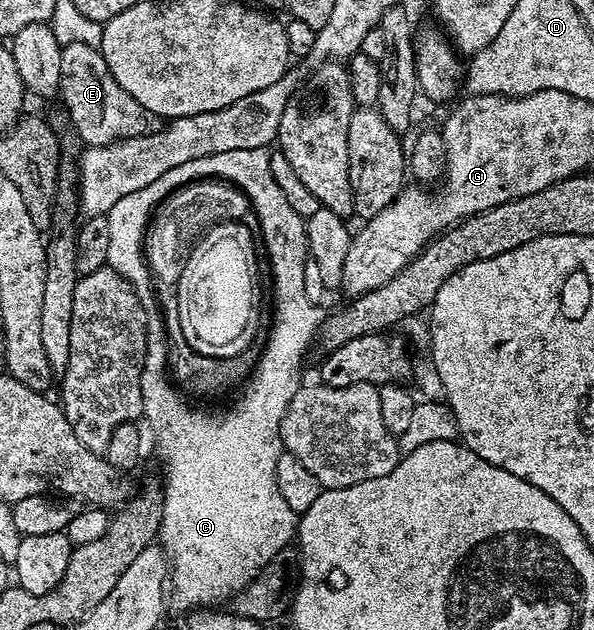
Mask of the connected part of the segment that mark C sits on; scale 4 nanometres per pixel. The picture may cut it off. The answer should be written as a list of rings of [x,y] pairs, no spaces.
[[[267,148],[260,149],[232,149],[232,153],[212,153],[212,157],[196,157],[196,161],[184,161],[184,165],[176,165],[176,169],[168,169],[168,173],[164,173],[164,177],[156,177],[156,181],[152,181],[152,185],[144,185],[144,189],[136,189],[136,193],[128,193],[124,197],[120,197],[120,201],[116,201],[116,205],[112,205],[112,209],[106,212],[105,217],[108,221],[108,230],[112,242],[108,245],[108,261],[106,266],[112,268],[116,273],[120,273],[120,277],[124,277],[128,281],[130,288],[138,294],[139,299],[146,301],[152,295],[152,276],[150,269],[146,265],[146,257],[144,254],[144,240],[146,238],[146,225],[150,221],[151,214],[155,207],[162,202],[166,196],[171,195],[177,187],[183,187],[186,183],[193,183],[195,179],[215,178],[219,181],[225,181],[238,190],[246,194],[246,199],[250,202],[250,206],[254,209],[254,216],[258,219],[258,230],[262,237],[262,245],[264,248],[265,258],[270,258],[270,275],[274,278],[274,324],[269,324],[268,334],[266,337],[266,345],[262,348],[262,356],[258,359],[258,364],[254,366],[254,370],[250,372],[249,379],[246,380],[241,388],[242,396],[235,401],[231,407],[226,407],[223,411],[201,411],[198,407],[190,407],[190,403],[186,399],[182,399],[183,392],[173,387],[169,383],[168,364],[166,361],[166,333],[165,330],[151,330],[146,341],[146,358],[142,365],[142,376],[140,377],[140,389],[142,390],[142,414],[143,420],[150,422],[150,431],[154,434],[154,447],[158,450],[158,459],[166,466],[166,487],[161,488],[162,492],[162,531],[178,531],[178,535],[163,534],[160,539],[160,546],[166,553],[168,560],[168,603],[175,607],[178,611],[189,613],[195,609],[201,608],[203,605],[218,605],[221,599],[226,601],[233,600],[237,591],[243,591],[256,577],[256,573],[260,573],[264,569],[264,565],[268,561],[272,561],[281,550],[289,548],[292,540],[296,535],[299,516],[292,509],[288,509],[288,504],[284,502],[284,497],[280,497],[280,489],[276,485],[276,461],[284,453],[282,446],[282,434],[280,433],[280,425],[284,421],[284,413],[288,409],[288,405],[292,401],[292,397],[297,393],[302,379],[302,358],[306,355],[306,350],[310,347],[310,342],[315,342],[316,336],[319,334],[320,328],[324,322],[324,315],[321,315],[319,308],[308,301],[307,294],[304,293],[304,267],[308,260],[308,248],[306,246],[306,220],[300,217],[300,213],[296,213],[296,209],[292,209],[292,205],[288,205],[288,197],[284,197],[284,193],[280,189],[280,185],[276,185],[276,177],[272,177],[272,165],[270,164],[270,151]]]

